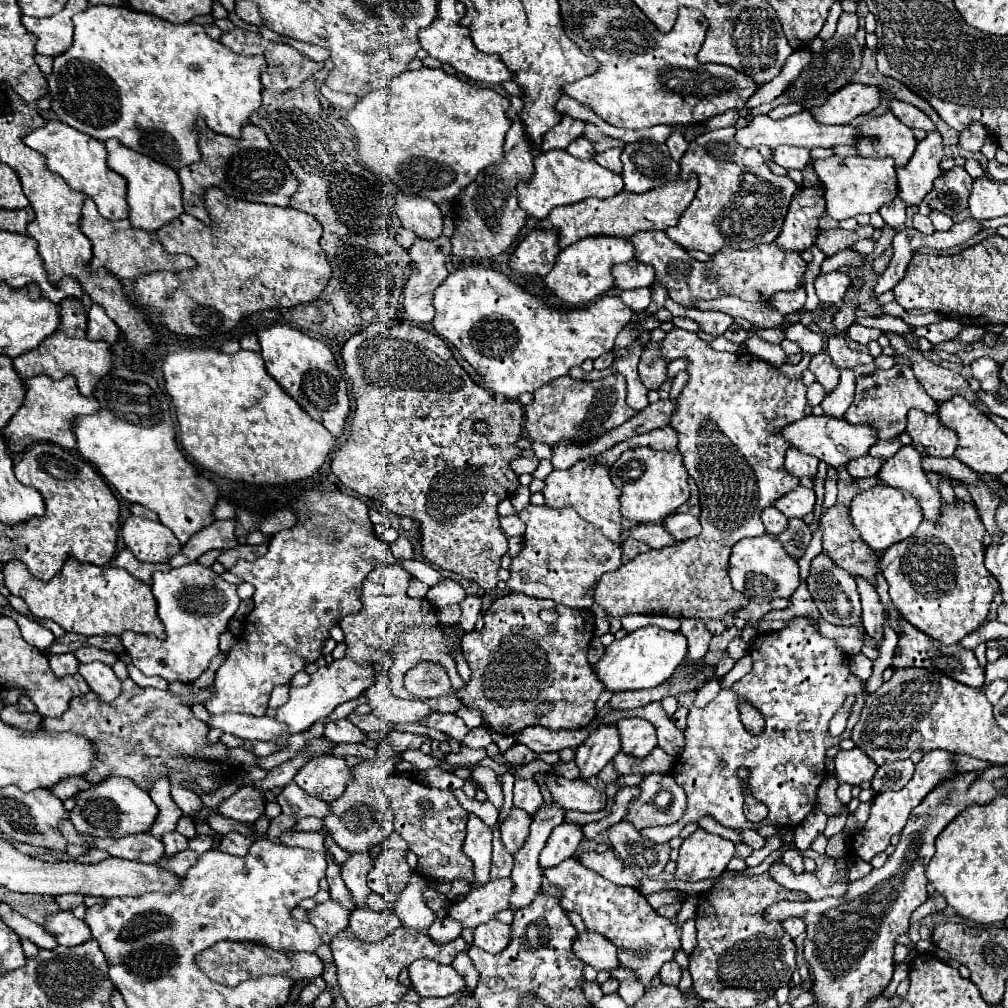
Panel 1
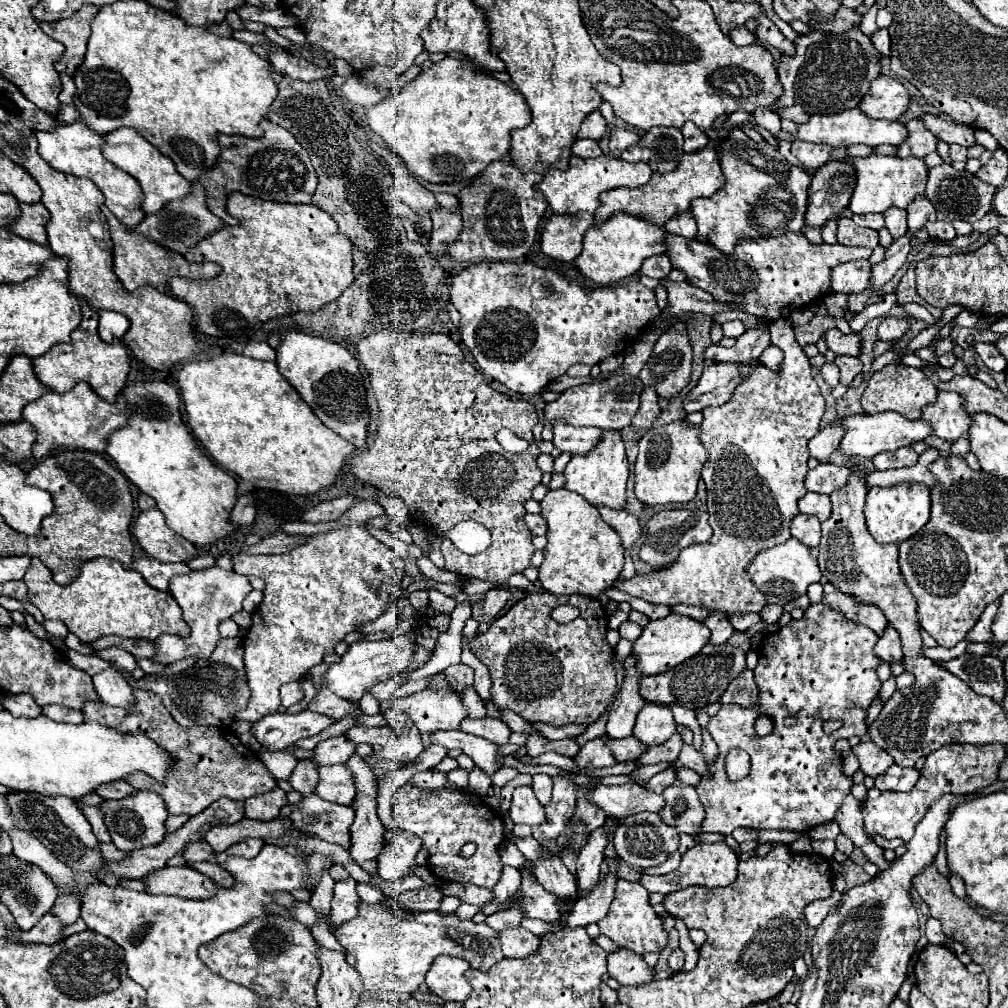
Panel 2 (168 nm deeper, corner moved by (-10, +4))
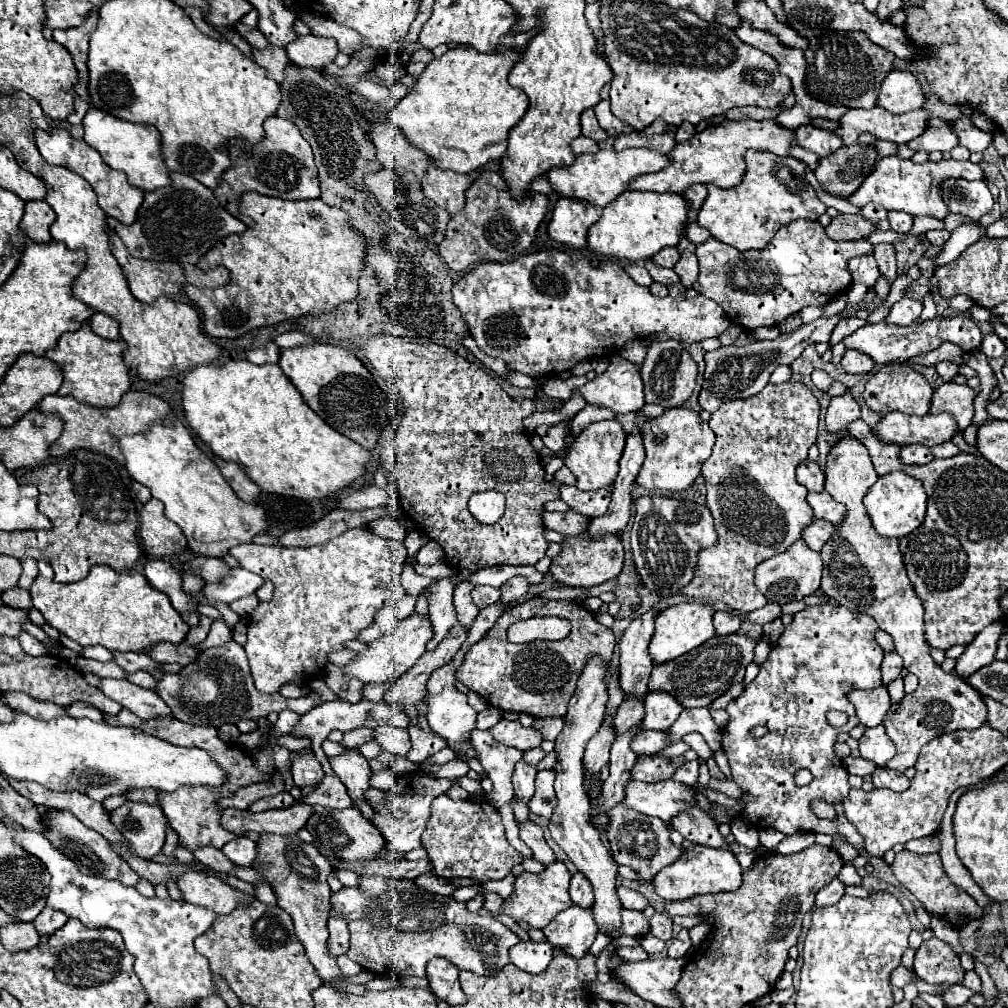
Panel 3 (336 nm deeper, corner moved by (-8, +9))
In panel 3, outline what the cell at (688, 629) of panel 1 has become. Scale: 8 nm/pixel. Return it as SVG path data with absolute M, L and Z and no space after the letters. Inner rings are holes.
M716 611L714 613L714 627L716 627L716 635L730 635L730 633L738 633L742 627L742 617L730 611Z

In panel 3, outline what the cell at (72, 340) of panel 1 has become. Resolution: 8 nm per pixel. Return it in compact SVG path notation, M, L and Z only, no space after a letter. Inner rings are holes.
M84 323L74 333L62 335L58 339L58 345L46 353L48 359L62 365L64 383L58 389L58 395L72 395L74 399L100 409L116 407L120 403L120 397L130 389L128 367L124 365L122 353L124 353L122 341L108 341L94 335L88 323Z

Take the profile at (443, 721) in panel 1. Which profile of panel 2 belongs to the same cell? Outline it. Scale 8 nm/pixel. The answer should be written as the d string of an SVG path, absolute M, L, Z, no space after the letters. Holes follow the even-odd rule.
M488 716L480 718L480 720L466 718L466 720L460 722L460 730L476 734L476 736L482 736L482 738L494 742L494 744L504 744L508 740L508 736L510 736L510 728L502 720L488 718Z

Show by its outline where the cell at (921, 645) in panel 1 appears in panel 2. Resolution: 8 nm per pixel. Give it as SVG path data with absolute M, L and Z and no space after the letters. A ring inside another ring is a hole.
M964 654L948 662L940 662L948 672L962 678L976 694L990 696L996 702L1002 702L1006 694L1002 662L996 656L972 656Z

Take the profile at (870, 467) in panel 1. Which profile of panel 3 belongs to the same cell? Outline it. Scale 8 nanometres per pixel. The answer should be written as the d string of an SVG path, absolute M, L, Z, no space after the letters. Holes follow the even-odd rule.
M902 447L900 459L906 465L924 465L924 463L930 463L934 455L928 447Z

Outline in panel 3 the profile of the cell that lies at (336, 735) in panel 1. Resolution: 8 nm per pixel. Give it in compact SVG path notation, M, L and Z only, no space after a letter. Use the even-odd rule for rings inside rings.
M382 725L382 727L376 727L374 733L376 733L376 743L380 743L382 749L386 749L394 755L406 757L408 751L412 749L410 735L406 729L394 729L394 727Z

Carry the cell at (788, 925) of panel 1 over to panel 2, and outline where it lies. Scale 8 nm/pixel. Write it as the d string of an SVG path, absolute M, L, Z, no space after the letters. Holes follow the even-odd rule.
M834 890L832 896L826 898L826 900L814 900L814 902L810 902L810 904L804 908L806 924L812 926L812 928L820 926L820 922L824 920L824 916L834 908L834 904L838 904L838 900L840 900L840 892Z

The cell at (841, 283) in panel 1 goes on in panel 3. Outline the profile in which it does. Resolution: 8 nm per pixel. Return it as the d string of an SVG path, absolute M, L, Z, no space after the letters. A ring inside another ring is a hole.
M860 255L860 257L854 257L854 259L850 259L848 267L850 267L850 273L852 273L852 281L866 283L868 287L874 287L876 279L880 277L878 263L876 263L874 255Z

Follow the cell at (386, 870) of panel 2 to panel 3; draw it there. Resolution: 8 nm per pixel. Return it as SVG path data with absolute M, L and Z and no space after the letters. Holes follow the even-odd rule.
M412 771L412 773L396 773L394 775L394 785L390 791L386 791L386 801L382 809L374 809L372 823L380 829L380 833L386 835L388 845L396 853L408 853L416 847L420 847L420 837L426 829L426 823L430 819L430 803L434 797L446 793L452 785L458 785L466 789L470 795L480 793L480 781L472 781L470 777L458 777L458 779L440 779L426 775L422 771Z

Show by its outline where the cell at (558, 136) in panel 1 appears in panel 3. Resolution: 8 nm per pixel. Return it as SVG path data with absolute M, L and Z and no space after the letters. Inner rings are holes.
M586 109L582 113L582 135L594 139L594 141L604 141L608 137L608 133L598 127L598 121L594 119L594 111L592 109Z

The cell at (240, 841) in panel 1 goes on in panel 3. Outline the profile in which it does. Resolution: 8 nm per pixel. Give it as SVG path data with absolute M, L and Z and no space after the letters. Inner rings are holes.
M236 837L234 841L226 843L222 847L222 853L234 863L242 867L252 867L256 859L256 843L250 841L248 837Z

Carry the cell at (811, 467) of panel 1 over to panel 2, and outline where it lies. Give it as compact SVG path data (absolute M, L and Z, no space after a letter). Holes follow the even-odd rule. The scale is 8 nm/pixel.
M836 418L826 428L822 428L810 442L808 452L812 458L816 458L820 464L826 464L830 454L836 450L836 440L840 440L840 420Z

